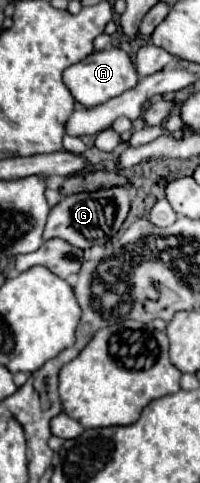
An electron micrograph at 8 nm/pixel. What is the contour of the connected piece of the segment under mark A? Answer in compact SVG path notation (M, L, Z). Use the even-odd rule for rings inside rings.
M107 47L103 51L91 53L83 61L67 67L63 71L63 83L67 85L67 89L71 91L75 101L79 101L83 107L95 107L95 105L109 101L111 97L117 97L117 95L133 89L139 83L139 77L137 77L137 71L135 71L129 55L123 49Z

